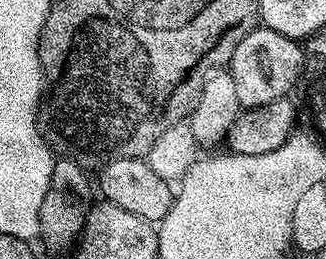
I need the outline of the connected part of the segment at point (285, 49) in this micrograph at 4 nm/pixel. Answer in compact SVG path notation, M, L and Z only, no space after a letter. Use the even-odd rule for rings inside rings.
M266 28L249 31L241 44L235 46L229 63L229 73L233 76L233 85L237 88L240 107L264 106L278 98L288 97L296 89L304 65L305 50L296 39L281 36L281 32Z

